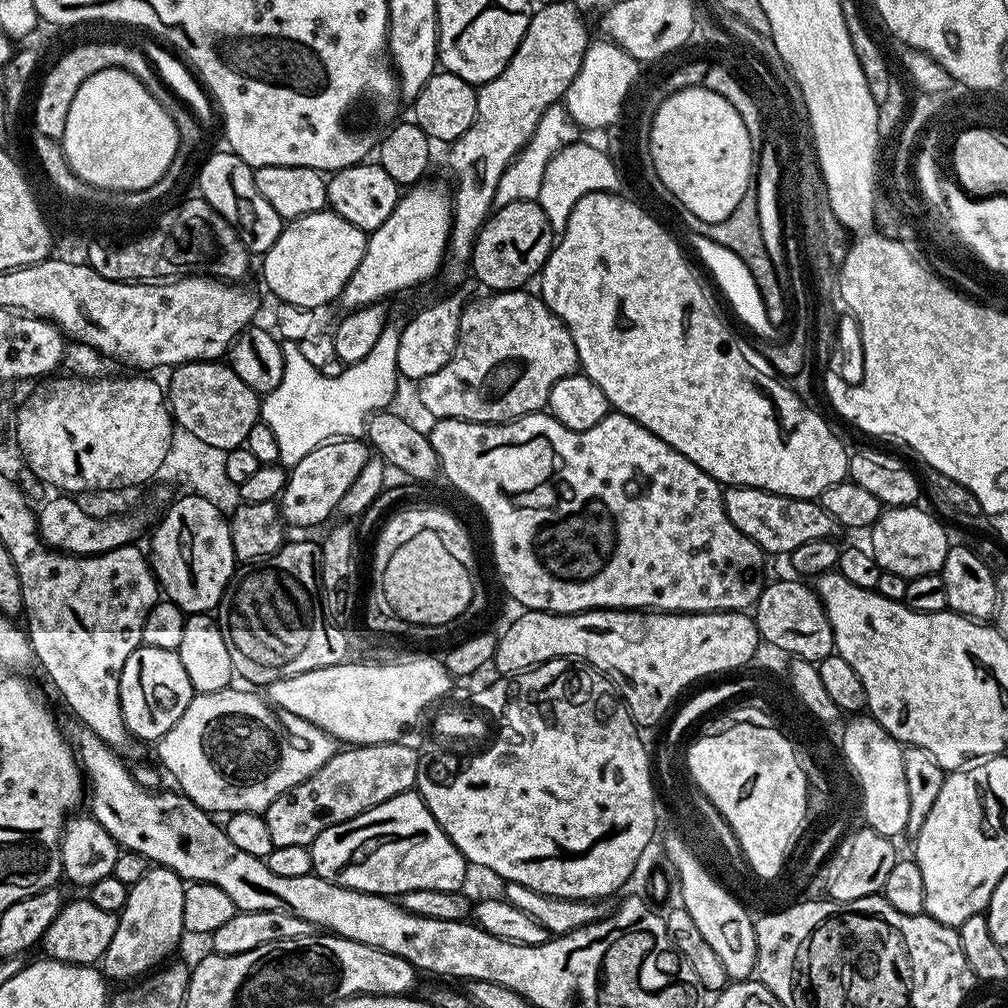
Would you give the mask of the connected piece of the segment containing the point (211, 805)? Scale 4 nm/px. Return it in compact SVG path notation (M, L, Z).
M229 686L217 692L193 695L190 706L174 722L174 726L155 745L160 755L159 767L176 779L175 787L189 796L199 808L209 814L224 812L258 812L263 814L271 804L277 803L298 782L310 778L338 750L337 741L318 726L306 722L289 712L277 710L263 695L243 692Z

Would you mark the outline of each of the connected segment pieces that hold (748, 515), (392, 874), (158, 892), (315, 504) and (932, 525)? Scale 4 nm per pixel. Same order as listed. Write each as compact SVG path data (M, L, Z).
M728 486L723 489L726 514L746 538L750 538L765 554L791 554L798 546L814 538L832 538L838 525L816 500L799 500L757 488Z
M415 790L398 794L338 826L322 830L322 834L318 834L318 838L310 845L310 851L312 872L326 882L389 898L399 898L410 890L458 892L465 887L464 879L470 871L470 865L458 846L454 846L454 842L445 834L434 814L430 814L424 799Z
M159 866L149 867L138 882L130 885L126 906L116 917L114 938L110 938L102 961L103 975L109 981L135 982L169 959L167 956L180 944L180 936L185 935L182 922L185 887L177 872Z
M341 438L320 444L306 458L291 465L284 491L278 497L280 515L285 525L296 528L312 528L328 515L336 512L338 502L346 494L355 478L362 471L370 457L370 448L363 439Z
M920 506L885 507L881 511L880 517L870 529L870 551L883 571L902 574L909 581L916 576L937 574L943 569L950 539L947 530L943 528L945 525L931 511L928 512L923 512Z

